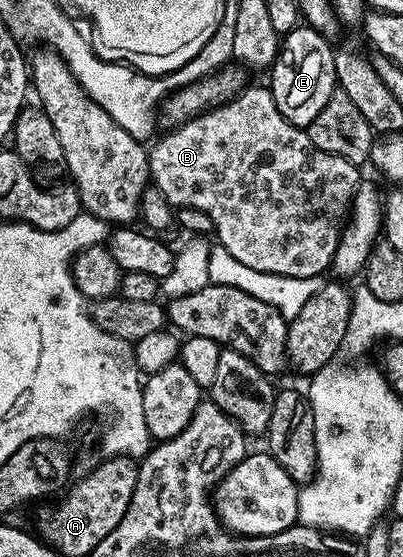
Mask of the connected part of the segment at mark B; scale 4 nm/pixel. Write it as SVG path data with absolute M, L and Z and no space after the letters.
M264 85L252 86L236 94L227 104L200 114L187 124L178 126L176 130L162 133L162 138L158 137L149 150L149 177L152 185L157 186L159 192L163 192L163 196L174 208L186 206L199 208L199 212L207 212L207 216L211 216L213 221L216 241L224 246L227 252L231 252L231 256L235 256L239 264L247 264L247 268L255 268L259 272L267 272L284 278L321 278L324 270L328 271L332 267L339 235L353 204L353 193L363 182L360 172L357 171L360 170L358 163L343 160L343 156L335 156L331 152L323 152L315 148L315 144L311 144L309 139L308 129L293 126L281 115L273 99L272 90Z

